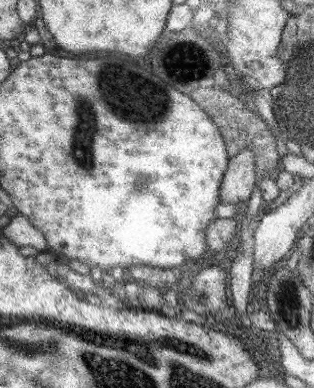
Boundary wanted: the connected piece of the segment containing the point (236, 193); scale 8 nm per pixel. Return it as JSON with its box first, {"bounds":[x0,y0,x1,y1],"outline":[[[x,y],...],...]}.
{"bounds":[219,148,256,206],"outline":[[[242,148],[238,155],[229,159],[228,169],[222,178],[219,202],[221,204],[244,206],[256,184],[254,155],[250,148]]]}

